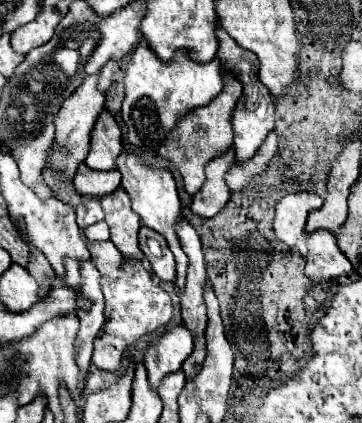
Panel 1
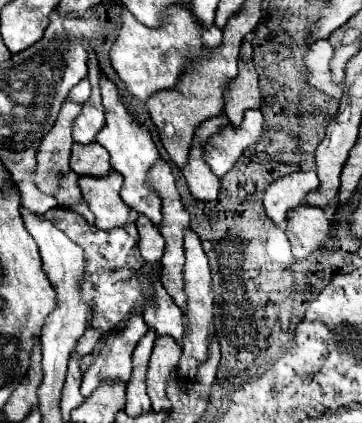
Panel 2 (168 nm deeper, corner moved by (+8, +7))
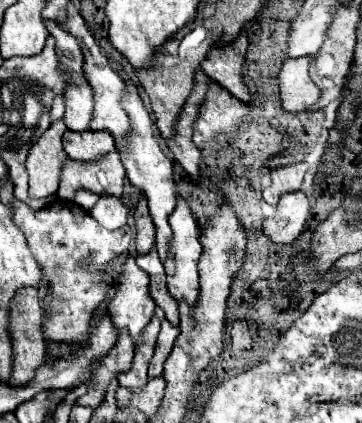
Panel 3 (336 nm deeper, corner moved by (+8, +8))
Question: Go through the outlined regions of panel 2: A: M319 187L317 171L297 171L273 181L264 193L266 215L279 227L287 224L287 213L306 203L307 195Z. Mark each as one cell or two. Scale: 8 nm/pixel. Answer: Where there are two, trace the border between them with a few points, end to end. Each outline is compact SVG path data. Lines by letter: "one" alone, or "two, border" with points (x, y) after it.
A: one

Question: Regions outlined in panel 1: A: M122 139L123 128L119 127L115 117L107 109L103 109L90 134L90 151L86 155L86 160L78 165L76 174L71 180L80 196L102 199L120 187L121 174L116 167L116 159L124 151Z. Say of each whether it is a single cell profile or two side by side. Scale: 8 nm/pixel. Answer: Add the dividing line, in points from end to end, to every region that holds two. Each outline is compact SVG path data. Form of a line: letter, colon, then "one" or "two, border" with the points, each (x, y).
A: two, border (83, 163), (100, 171), (116, 169)

